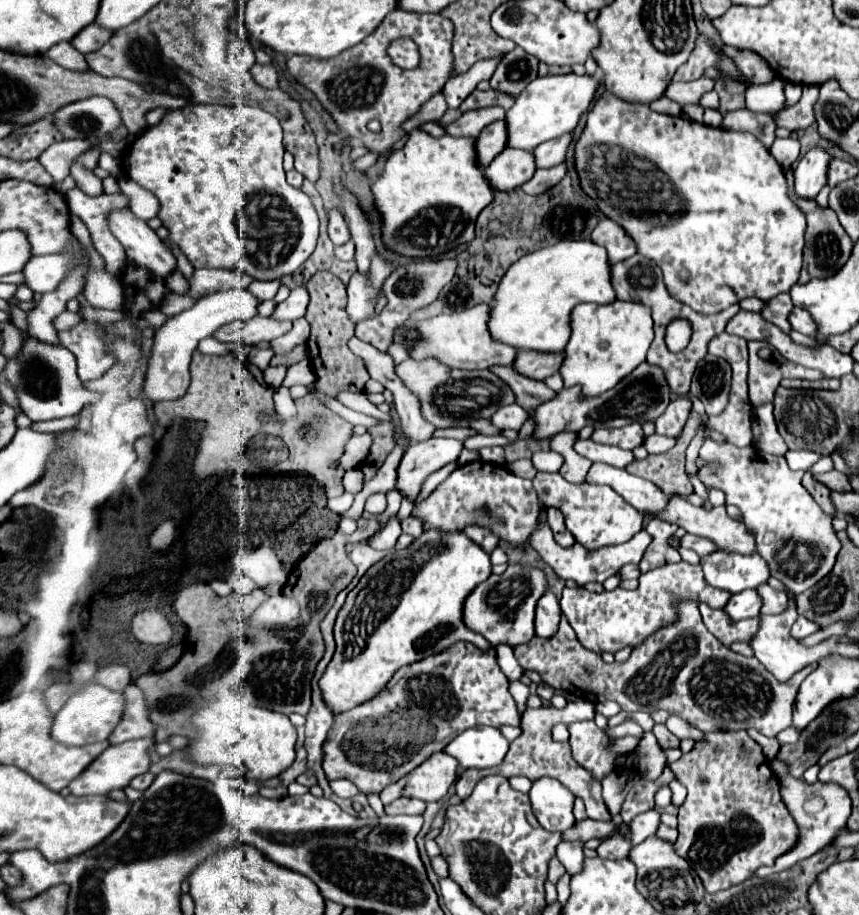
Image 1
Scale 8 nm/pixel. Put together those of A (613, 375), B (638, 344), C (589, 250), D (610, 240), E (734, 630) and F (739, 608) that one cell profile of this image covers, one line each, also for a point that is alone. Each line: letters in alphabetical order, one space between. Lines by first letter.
A B
C
D
E
F

